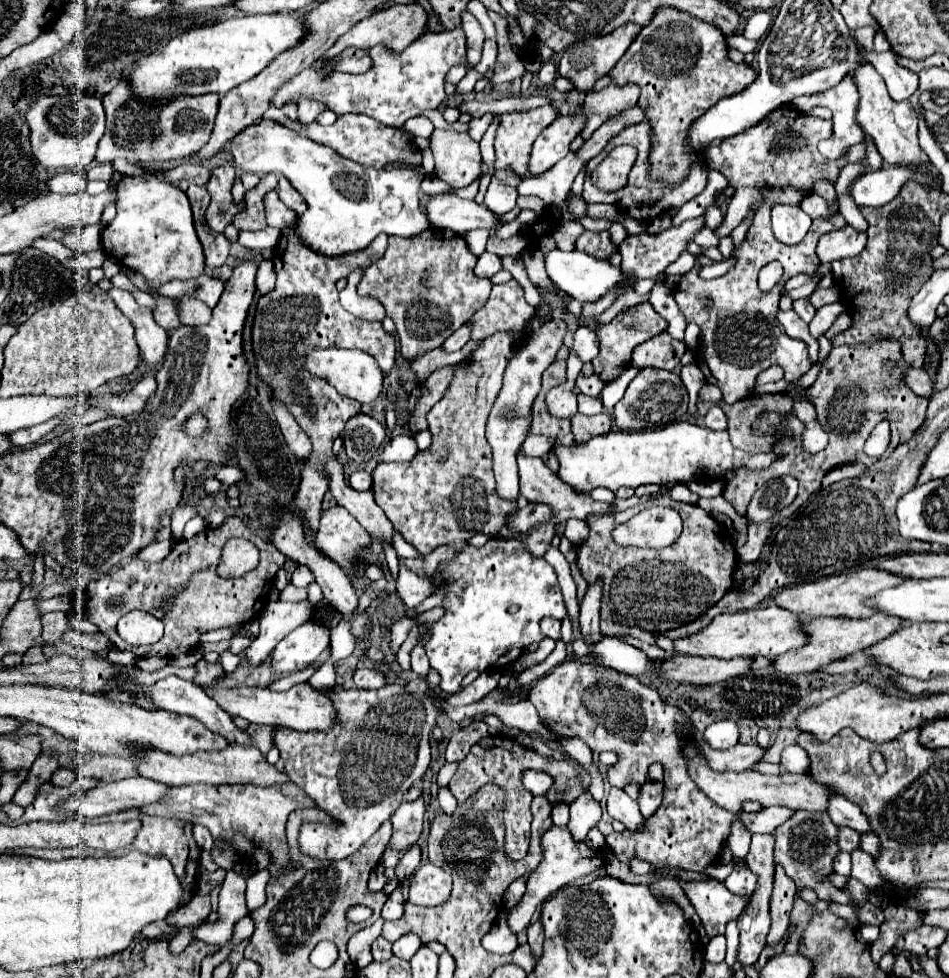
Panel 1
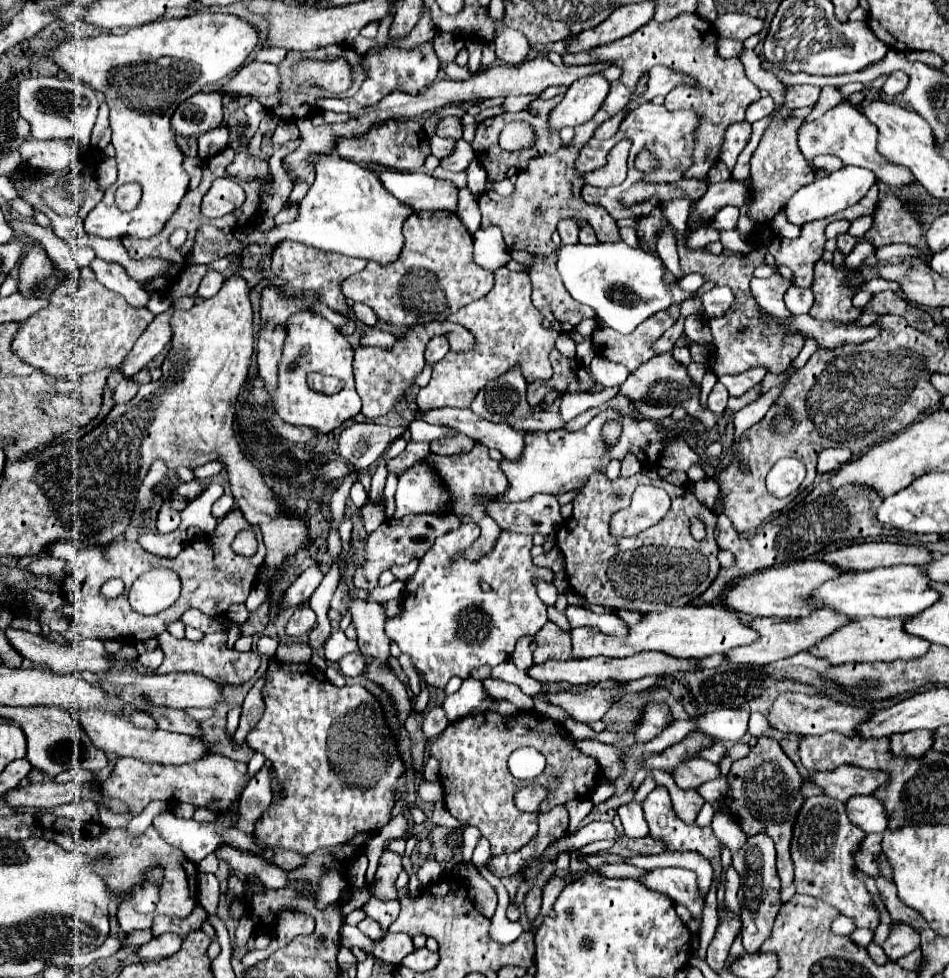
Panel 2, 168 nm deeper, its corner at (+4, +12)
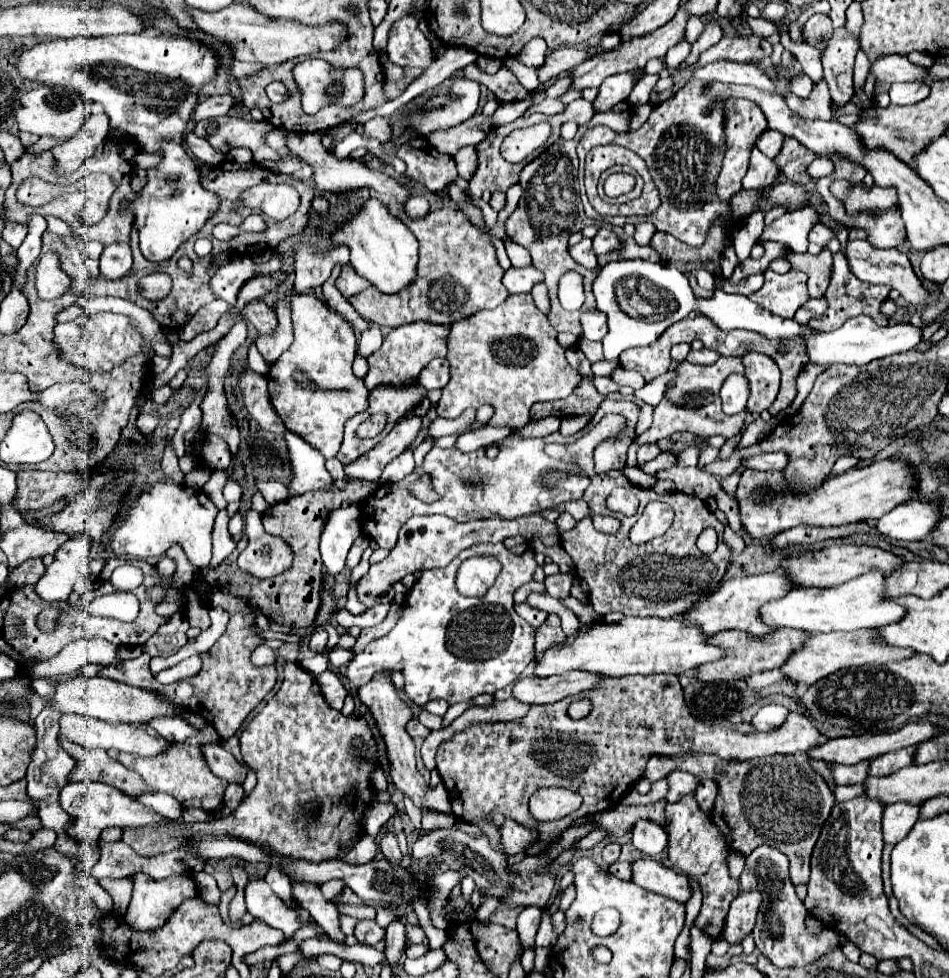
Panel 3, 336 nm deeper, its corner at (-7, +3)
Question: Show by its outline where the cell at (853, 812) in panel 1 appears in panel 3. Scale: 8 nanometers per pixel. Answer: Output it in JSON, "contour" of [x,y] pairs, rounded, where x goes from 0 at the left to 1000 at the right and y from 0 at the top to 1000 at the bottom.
{"contour":[[[940,821],[932,827],[929,833],[929,848],[932,848],[932,862],[944,864],[948,862],[957,850],[967,839],[967,825],[959,821]]]}

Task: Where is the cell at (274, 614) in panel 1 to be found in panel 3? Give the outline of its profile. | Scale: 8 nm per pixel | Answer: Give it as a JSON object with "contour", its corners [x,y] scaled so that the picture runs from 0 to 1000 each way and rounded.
{"contour":[[[365,516],[348,525],[337,549],[337,565],[346,588],[354,590],[362,582],[367,561],[379,545],[379,516]]]}

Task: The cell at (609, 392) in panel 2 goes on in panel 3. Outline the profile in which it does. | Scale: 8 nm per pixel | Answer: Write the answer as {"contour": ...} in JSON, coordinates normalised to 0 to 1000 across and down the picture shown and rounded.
{"contour":[[[705,378],[695,385],[681,392],[678,397],[670,399],[668,404],[682,413],[692,415],[699,407],[703,389],[710,388],[711,383],[710,379]]]}

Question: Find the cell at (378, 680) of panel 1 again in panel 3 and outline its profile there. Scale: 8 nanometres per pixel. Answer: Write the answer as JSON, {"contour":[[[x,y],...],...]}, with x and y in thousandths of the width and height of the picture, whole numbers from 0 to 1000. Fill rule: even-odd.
{"contour":[[[502,555],[502,559],[485,563],[485,567],[481,567],[481,572],[472,580],[445,584],[443,592],[436,596],[434,604],[430,606],[424,619],[424,629],[417,641],[407,651],[400,651],[388,657],[386,664],[379,666],[369,676],[369,680],[365,682],[367,696],[373,702],[381,702],[398,686],[423,686],[427,693],[426,704],[438,721],[449,721],[455,715],[468,715],[474,721],[478,721],[485,717],[495,717],[508,709],[523,709],[525,704],[544,696],[544,692],[552,686],[552,682],[563,674],[563,647],[561,647],[561,641],[550,631],[544,629],[540,608],[548,598],[561,594],[565,580],[567,576],[556,555],[548,555],[544,557],[544,561],[533,561],[529,555],[523,555],[523,557]],[[506,565],[525,570],[525,574],[529,576],[529,586],[525,588],[523,596],[516,600],[512,610],[508,612],[487,610],[478,600],[481,582],[489,572],[493,572],[495,567],[506,567]]]}

